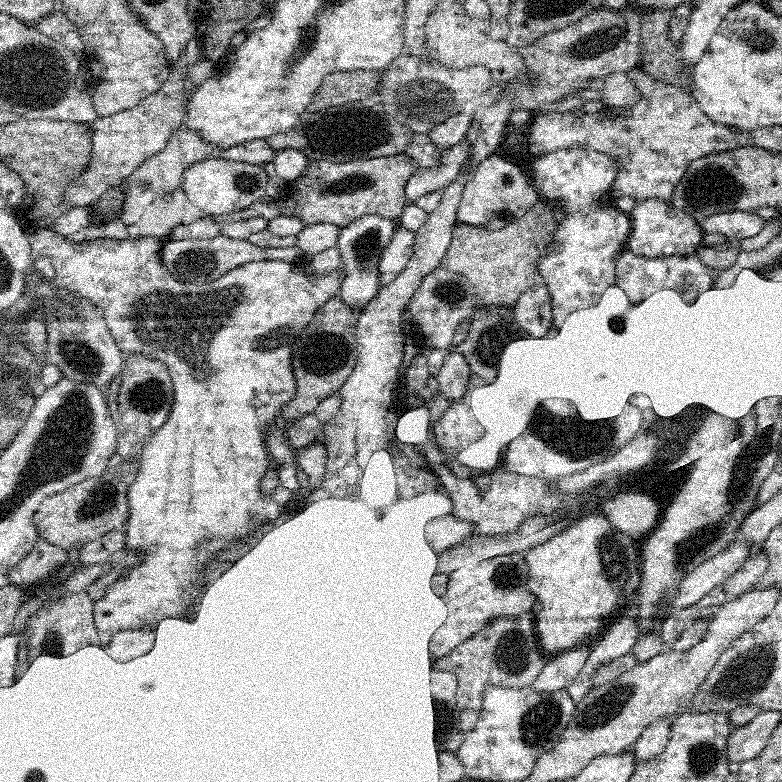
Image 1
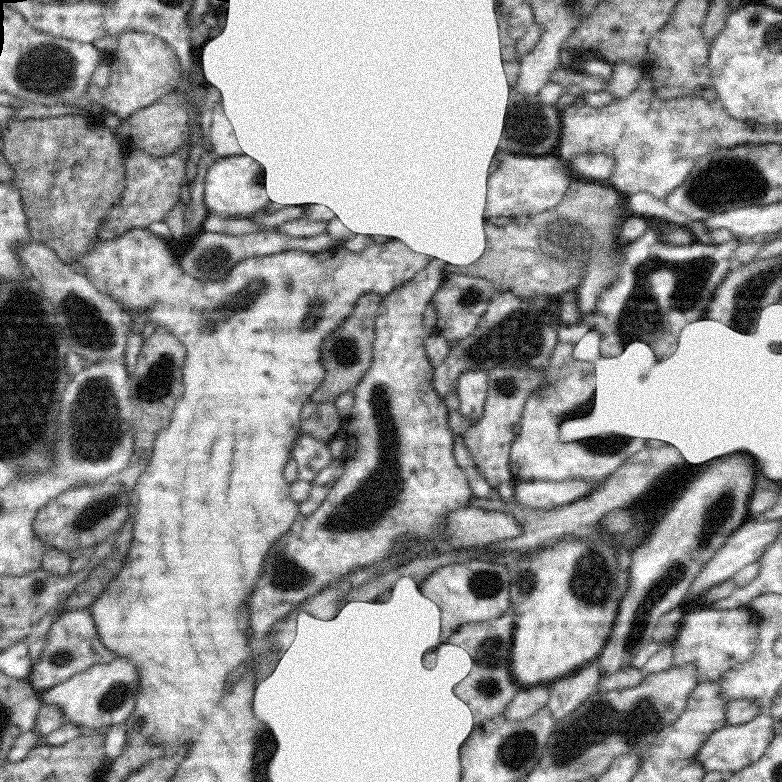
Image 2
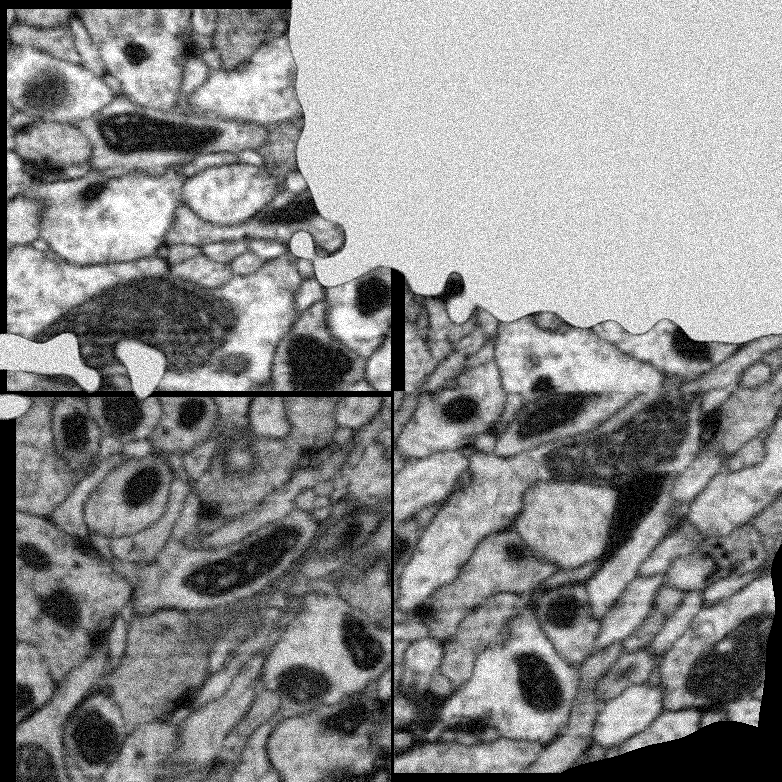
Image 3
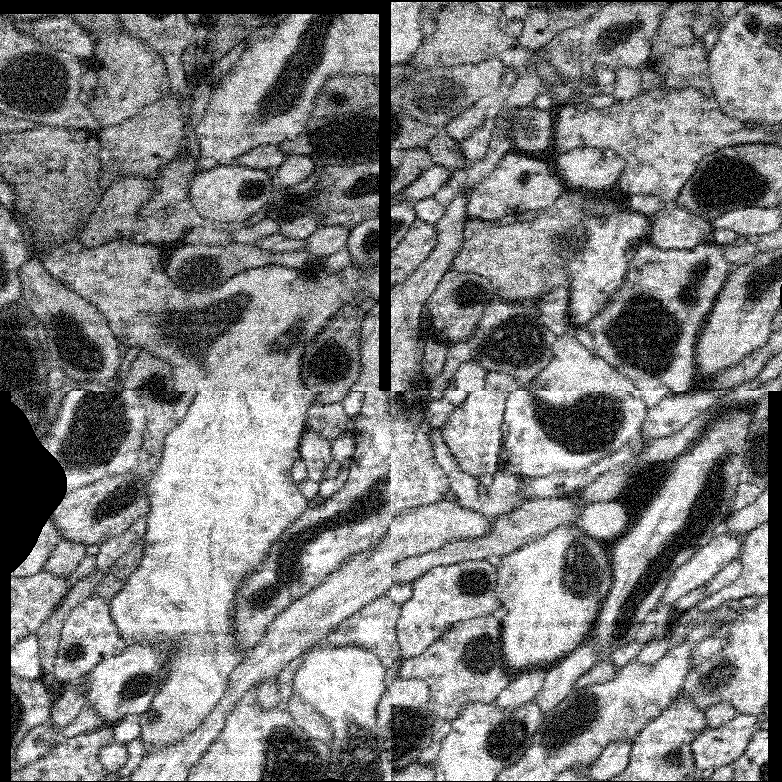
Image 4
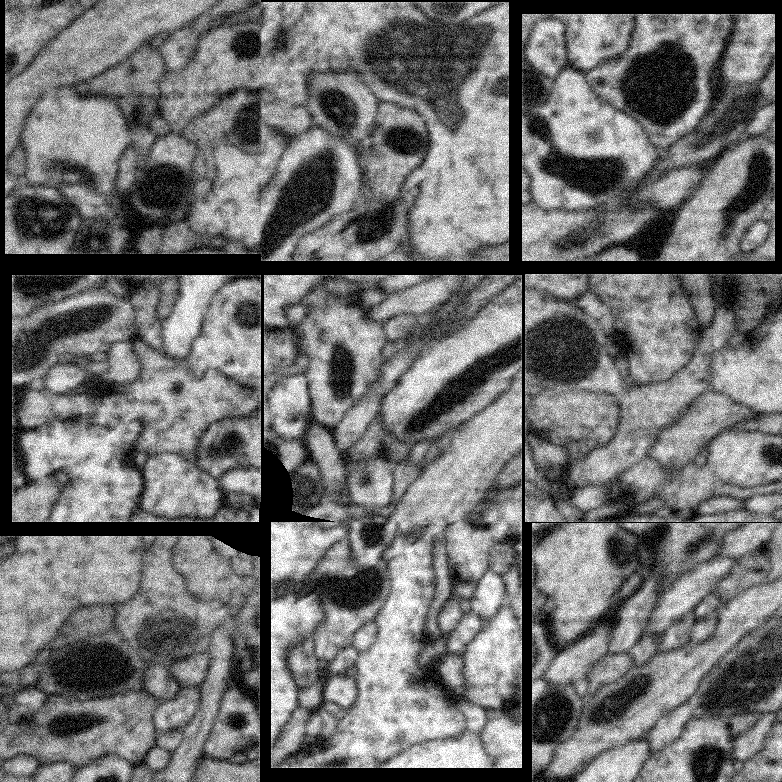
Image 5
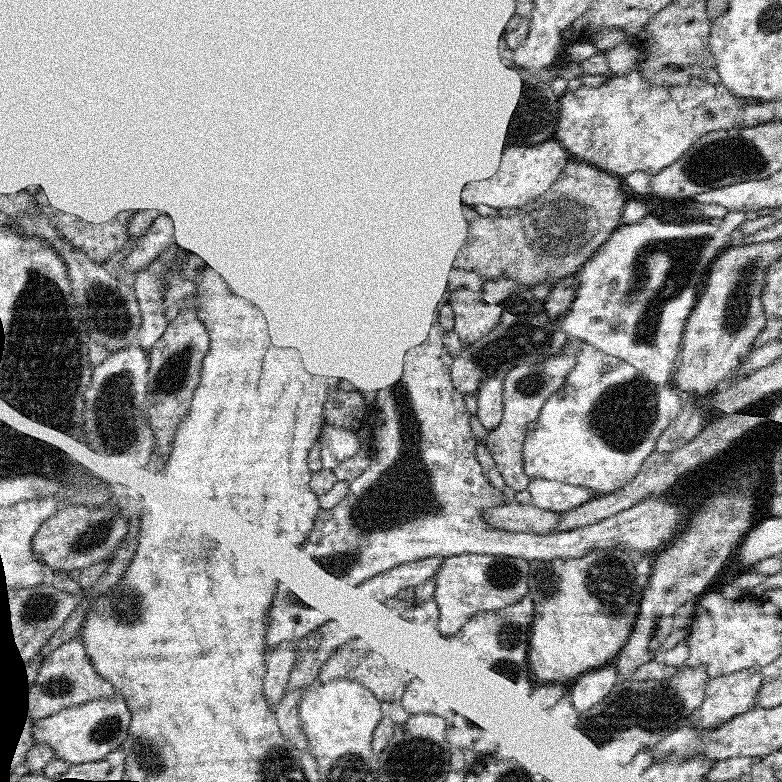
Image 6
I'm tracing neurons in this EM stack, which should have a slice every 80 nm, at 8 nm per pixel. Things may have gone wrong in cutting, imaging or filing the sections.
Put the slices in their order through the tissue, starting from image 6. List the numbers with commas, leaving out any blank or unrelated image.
6, 2, 4, 1, 5, 3

